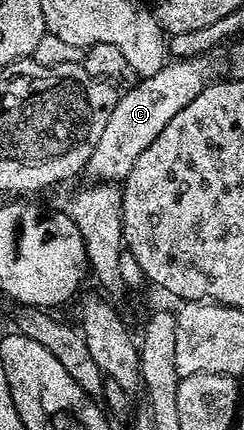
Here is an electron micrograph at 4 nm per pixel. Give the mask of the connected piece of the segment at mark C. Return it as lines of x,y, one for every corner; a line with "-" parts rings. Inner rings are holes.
220,51
203,53
190,59
169,60
158,71
149,77
141,77
135,85
129,85
116,98
116,106
106,121
94,152
85,165
85,176
102,183
120,183
130,175
134,163
138,163
138,155
162,135
162,127
186,107
207,85
211,85
223,73
226,57

